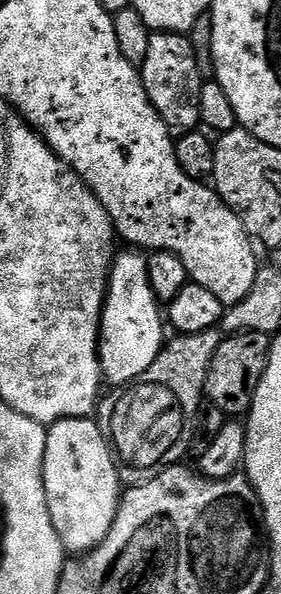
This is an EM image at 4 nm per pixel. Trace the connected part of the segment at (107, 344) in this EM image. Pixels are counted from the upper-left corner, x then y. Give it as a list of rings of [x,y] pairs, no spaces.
[[[140,251],[128,252],[132,253],[121,252],[112,264],[98,342],[103,380],[119,387],[127,387],[139,381],[140,376],[152,366],[154,359],[158,359],[166,344],[166,317],[152,287],[149,258]]]

